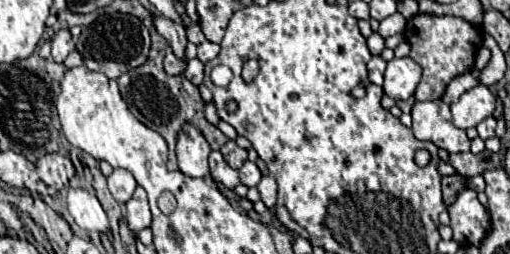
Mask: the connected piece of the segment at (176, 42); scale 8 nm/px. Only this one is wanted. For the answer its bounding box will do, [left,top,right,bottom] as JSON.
[154,17,188,61]

